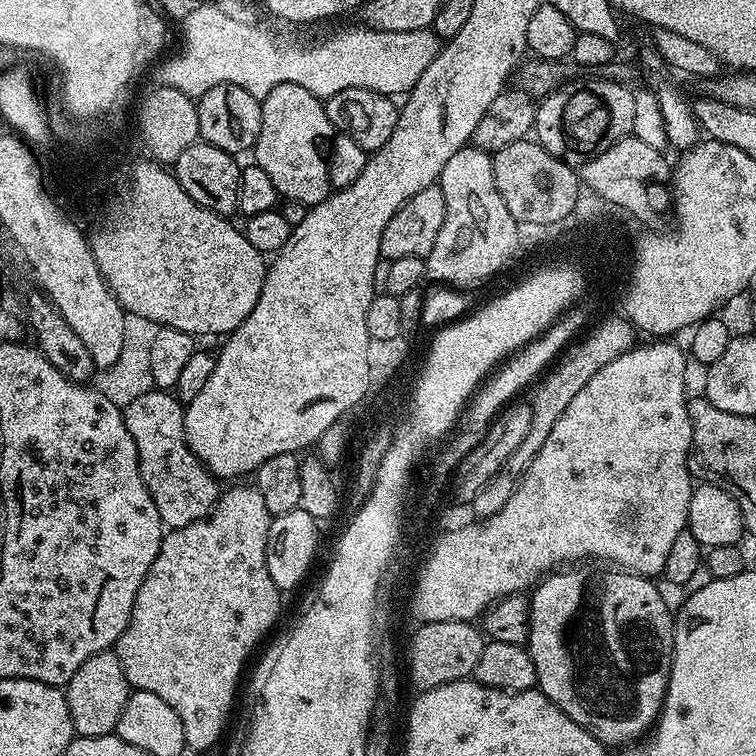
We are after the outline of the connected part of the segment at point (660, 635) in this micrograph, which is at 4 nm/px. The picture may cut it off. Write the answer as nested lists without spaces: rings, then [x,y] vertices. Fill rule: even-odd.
[[[592,562],[585,563],[583,566],[568,566],[565,568],[568,568],[565,572],[556,570],[545,576],[530,592],[528,643],[526,647],[530,658],[534,662],[536,683],[539,691],[544,692],[546,698],[550,698],[550,702],[554,702],[554,706],[558,706],[558,710],[565,712],[570,719],[581,724],[588,732],[594,733],[600,739],[601,744],[605,746],[613,746],[612,744],[626,746],[643,737],[655,725],[664,705],[664,699],[668,693],[668,675],[672,669],[673,609],[668,609],[663,594],[652,585],[655,583],[649,577],[640,576],[636,572],[621,570],[616,566],[597,566]]]

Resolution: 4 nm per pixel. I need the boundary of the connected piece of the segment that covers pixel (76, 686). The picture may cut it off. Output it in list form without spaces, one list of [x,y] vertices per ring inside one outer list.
[[[115,651],[99,652],[94,658],[86,658],[74,673],[74,678],[63,689],[66,702],[70,706],[72,731],[76,736],[110,736],[122,718],[122,710],[130,695],[130,685],[124,667]]]

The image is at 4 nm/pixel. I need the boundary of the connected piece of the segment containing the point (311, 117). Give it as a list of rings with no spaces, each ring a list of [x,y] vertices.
[[[279,84],[260,100],[260,109],[262,130],[254,149],[255,164],[266,170],[270,182],[274,182],[277,197],[309,206],[321,204],[333,191],[326,145],[334,136],[321,97],[306,90],[306,86]]]

